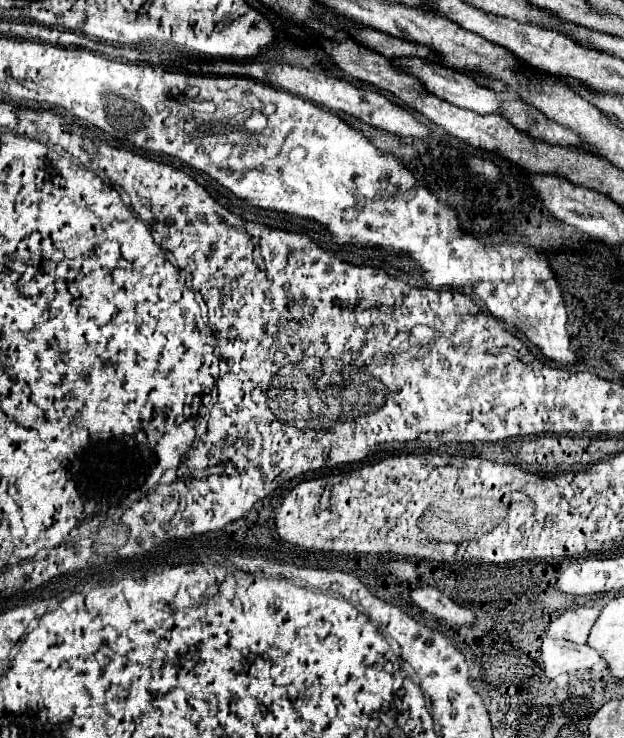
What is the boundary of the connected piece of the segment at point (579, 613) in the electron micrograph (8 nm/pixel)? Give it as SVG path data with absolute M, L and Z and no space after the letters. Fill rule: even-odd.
M577 606L573 610L567 610L549 624L547 634L551 638L563 638L575 644L585 644L599 612L599 606Z

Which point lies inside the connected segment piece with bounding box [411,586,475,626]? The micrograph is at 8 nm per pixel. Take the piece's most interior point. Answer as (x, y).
(428, 598)

